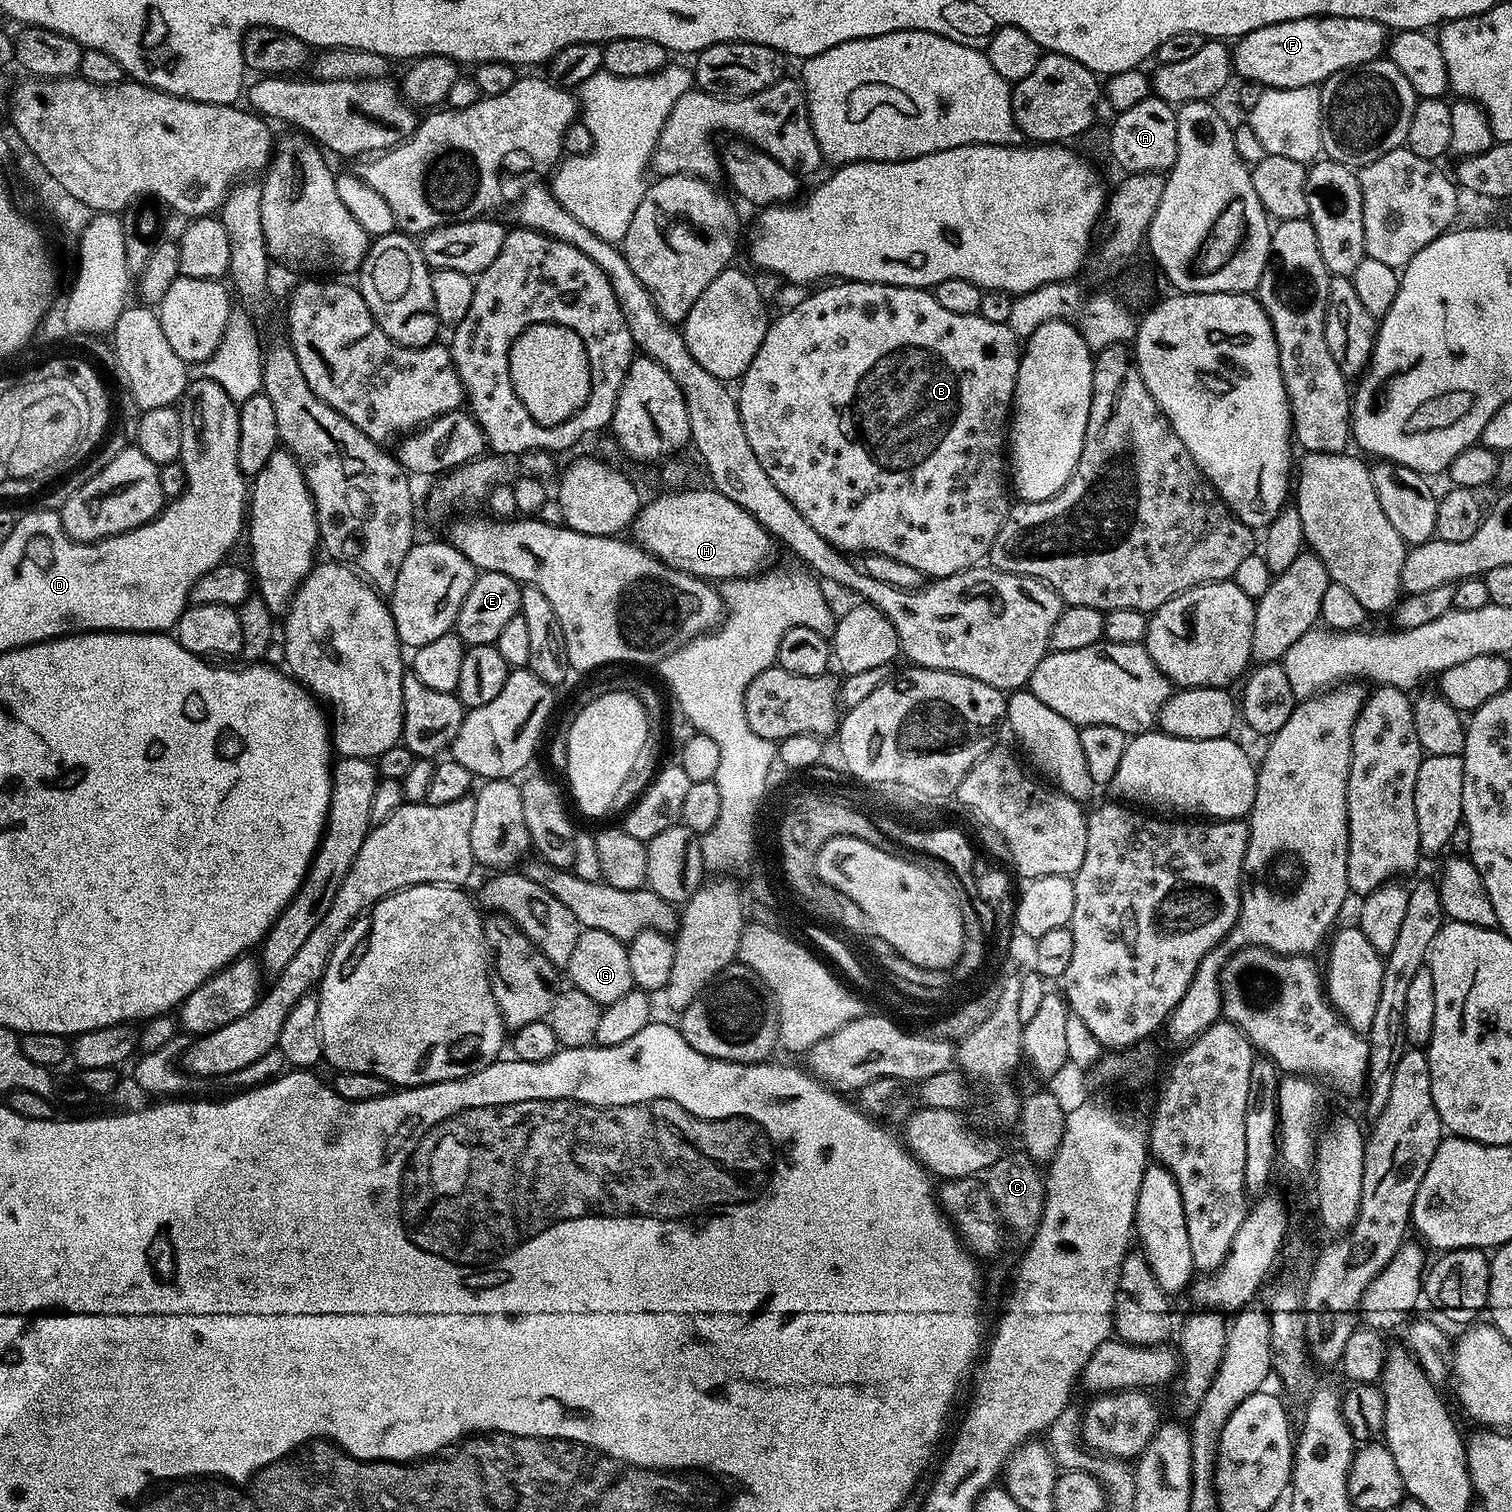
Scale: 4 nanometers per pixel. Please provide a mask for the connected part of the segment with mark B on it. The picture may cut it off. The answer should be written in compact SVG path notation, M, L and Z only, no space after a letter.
M861 280L829 284L832 284L829 288L818 289L813 296L812 293L805 295L802 302L791 305L777 320L775 317L769 323L762 346L758 346L758 354L754 354L750 366L739 377L740 417L754 458L758 458L762 470L770 474L770 482L794 502L798 514L802 514L802 518L806 518L828 544L845 554L877 552L886 558L906 562L906 566L914 566L914 570L923 572L928 578L949 576L977 567L987 557L998 530L1002 530L1002 522L1008 517L1010 507L1010 488L1006 483L1006 429L1016 395L1016 375L1022 351L1018 337L1007 324L986 322L986 318L979 314L967 316L946 310L931 291L923 288L871 284Z

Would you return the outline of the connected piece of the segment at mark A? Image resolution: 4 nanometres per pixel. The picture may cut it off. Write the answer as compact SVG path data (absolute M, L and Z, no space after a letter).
M1149 94L1138 106L1119 113L1112 124L1112 133L1108 136L1108 148L1116 159L1116 164L1129 172L1167 173L1176 160L1176 108Z

